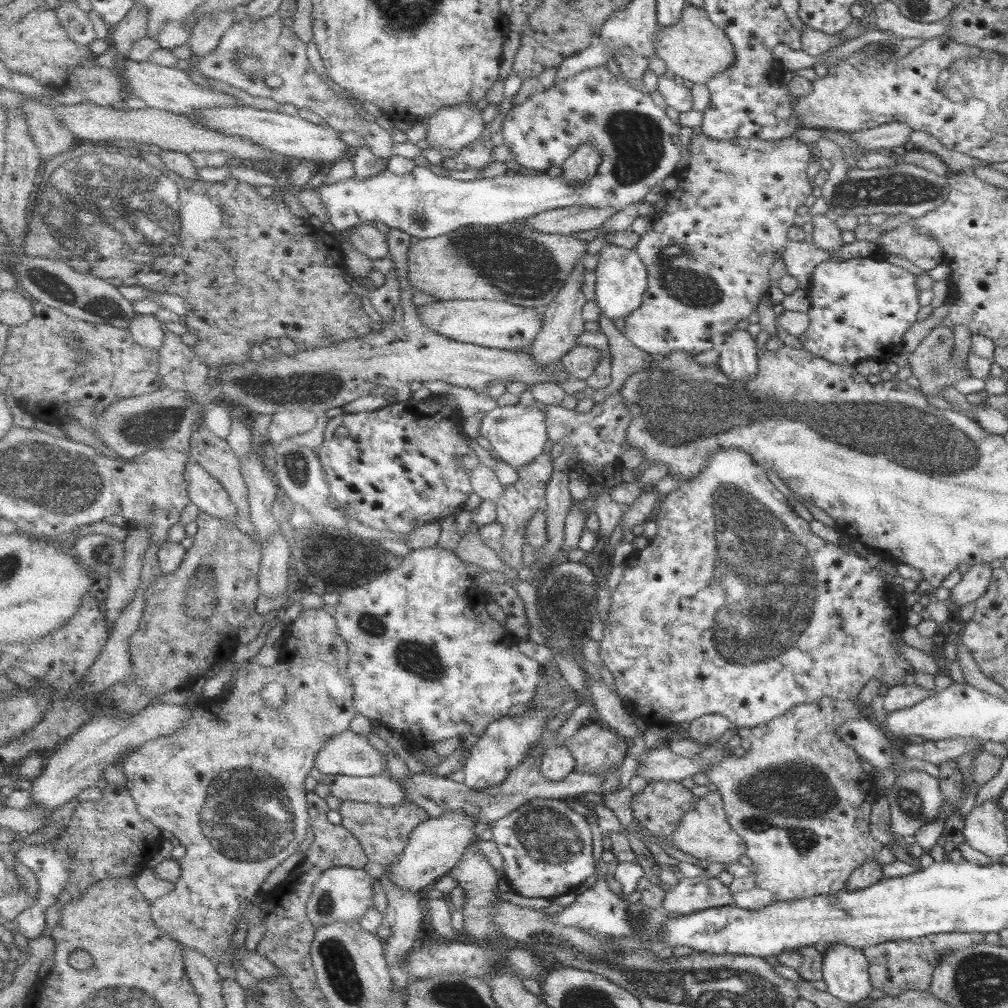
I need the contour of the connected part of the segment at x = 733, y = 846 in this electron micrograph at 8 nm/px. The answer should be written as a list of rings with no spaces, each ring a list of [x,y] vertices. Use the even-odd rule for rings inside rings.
[[[707,791],[703,794],[694,809],[682,818],[682,824],[674,834],[674,844],[677,851],[690,854],[697,859],[707,860],[709,863],[734,863],[745,852],[743,839],[726,821],[722,800],[719,793],[715,791]]]

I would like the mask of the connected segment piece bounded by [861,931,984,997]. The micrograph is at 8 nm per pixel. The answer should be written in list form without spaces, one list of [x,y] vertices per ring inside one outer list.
[[[936,933],[927,937],[903,938],[903,941],[881,942],[865,947],[861,954],[868,966],[869,983],[874,989],[882,990],[887,997],[895,997],[907,990],[928,991],[931,974],[939,958],[951,951],[961,950],[973,944],[984,943],[983,933]]]

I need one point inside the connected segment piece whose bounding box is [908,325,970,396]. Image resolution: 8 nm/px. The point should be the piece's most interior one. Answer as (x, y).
(930, 362)

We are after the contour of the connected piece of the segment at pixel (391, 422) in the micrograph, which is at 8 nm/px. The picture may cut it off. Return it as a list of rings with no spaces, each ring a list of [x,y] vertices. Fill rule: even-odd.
[[[432,394],[425,399],[415,400],[411,398],[407,402],[398,400],[398,402],[393,403],[392,405],[388,405],[377,410],[361,412],[359,414],[347,414],[343,412],[341,415],[333,417],[327,422],[327,426],[323,432],[323,442],[321,446],[315,450],[315,454],[317,455],[317,458],[319,458],[321,468],[323,468],[323,471],[325,472],[325,478],[327,480],[327,484],[329,484],[332,498],[335,502],[337,502],[339,507],[342,508],[343,512],[345,512],[347,516],[357,520],[360,524],[365,524],[365,527],[375,529],[375,531],[387,530],[396,534],[406,535],[409,532],[413,532],[413,530],[417,529],[419,526],[441,520],[441,514],[445,514],[445,512],[451,512],[451,510],[461,511],[461,507],[465,504],[465,502],[467,502],[467,500],[469,500],[469,494],[475,492],[473,484],[471,483],[470,474],[471,470],[475,470],[475,468],[477,468],[477,466],[481,463],[479,463],[479,458],[477,458],[475,450],[469,446],[469,442],[466,442],[463,439],[467,435],[463,429],[464,422],[464,418],[459,414],[455,405],[452,404],[452,402],[450,402],[450,400],[448,400],[448,398],[444,395]],[[339,426],[343,426],[348,429],[348,437],[339,437],[335,434],[335,430],[337,430]],[[420,493],[424,493],[426,497],[421,498]],[[407,511],[414,511],[414,521],[408,522],[407,520],[403,520],[403,514],[405,514],[405,512],[407,513]]]

